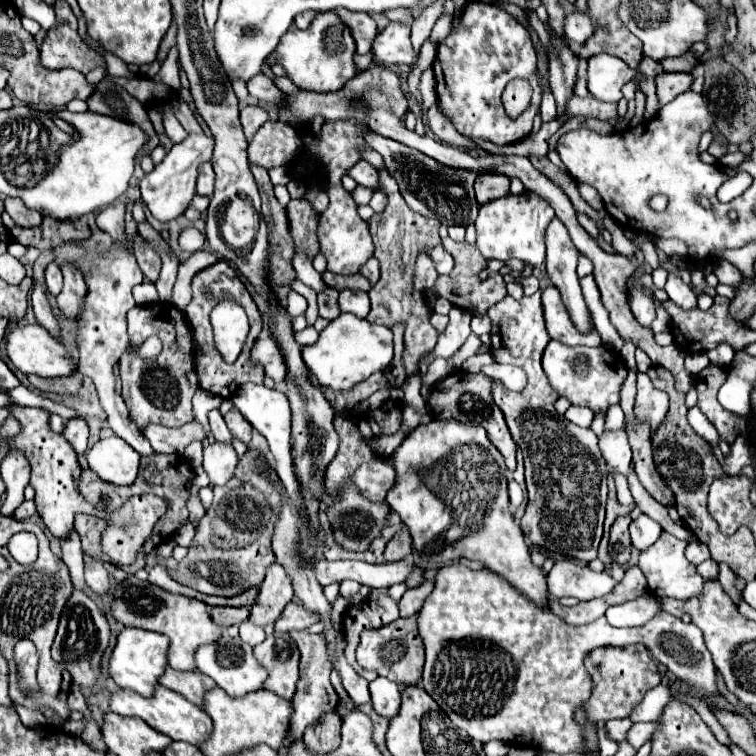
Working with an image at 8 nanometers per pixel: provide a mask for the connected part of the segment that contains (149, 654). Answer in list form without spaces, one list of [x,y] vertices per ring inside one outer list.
[[[125,627],[119,635],[117,635],[117,645],[111,653],[109,659],[109,675],[111,679],[125,689],[133,689],[143,697],[149,697],[153,693],[153,685],[157,683],[159,675],[163,675],[165,667],[167,667],[167,653],[169,647],[169,639],[161,633],[153,633],[153,631],[145,631],[145,629],[133,629],[133,627]]]

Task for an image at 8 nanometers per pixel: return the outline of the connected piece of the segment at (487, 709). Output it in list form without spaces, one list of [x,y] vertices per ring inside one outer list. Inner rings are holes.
[[[453,563],[443,567],[435,575],[435,589],[425,599],[419,615],[419,635],[425,647],[425,667],[421,685],[429,695],[437,701],[437,705],[449,715],[455,727],[467,731],[471,739],[487,743],[491,739],[501,739],[511,745],[529,745],[539,751],[555,751],[555,753],[583,753],[585,737],[581,725],[575,721],[575,711],[583,705],[593,687],[593,679],[585,669],[585,655],[597,647],[627,647],[641,643],[645,645],[653,659],[661,661],[679,681],[687,683],[687,687],[709,699],[719,695],[717,687],[717,667],[705,647],[701,629],[695,625],[685,625],[679,617],[673,617],[665,611],[659,611],[651,621],[643,627],[625,627],[615,629],[607,625],[601,617],[595,623],[571,627],[565,625],[551,611],[537,607],[531,599],[521,595],[511,587],[505,579],[499,579],[497,573],[483,569],[471,571],[461,563]]]

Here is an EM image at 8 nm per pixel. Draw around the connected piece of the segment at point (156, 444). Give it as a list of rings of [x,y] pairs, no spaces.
[[[151,423],[149,427],[143,427],[141,433],[149,439],[151,447],[157,453],[177,453],[177,455],[183,455],[185,445],[189,445],[191,441],[203,439],[203,429],[197,423],[187,423],[177,429]]]

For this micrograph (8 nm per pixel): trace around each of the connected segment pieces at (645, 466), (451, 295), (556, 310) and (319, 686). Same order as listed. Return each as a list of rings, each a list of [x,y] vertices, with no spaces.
[[[637,421],[637,423],[639,423],[637,431],[627,431],[631,449],[633,449],[635,473],[637,473],[639,481],[643,483],[643,487],[653,495],[653,499],[657,499],[663,505],[669,505],[671,491],[667,487],[663,487],[663,483],[659,481],[659,475],[655,471],[651,441],[649,441],[649,425],[645,421]]]
[[[443,239],[443,247],[445,251],[449,251],[455,259],[455,267],[451,271],[451,275],[439,275],[439,279],[435,281],[435,289],[441,297],[449,299],[453,305],[461,307],[461,309],[467,309],[469,313],[473,315],[481,315],[485,313],[491,305],[495,305],[497,301],[501,301],[507,291],[505,291],[505,281],[503,281],[503,275],[501,273],[489,273],[489,277],[485,281],[479,279],[479,273],[483,269],[487,269],[487,259],[481,255],[481,251],[477,251],[475,245],[469,245],[467,241],[463,243],[455,243],[453,239]]]
[[[547,287],[541,295],[541,303],[543,303],[543,311],[545,311],[545,321],[547,321],[547,331],[549,337],[555,341],[561,341],[569,347],[575,345],[601,345],[599,333],[591,333],[591,335],[581,335],[575,325],[569,319],[569,313],[565,309],[565,305],[561,303],[559,291],[557,287]]]
[[[293,631],[291,633],[293,641],[297,643],[297,649],[301,653],[301,659],[299,659],[299,673],[301,673],[301,679],[297,683],[297,691],[291,699],[291,705],[293,705],[293,713],[291,713],[291,719],[289,719],[289,731],[287,731],[287,737],[283,741],[283,747],[281,751],[287,753],[289,747],[297,741],[303,739],[303,733],[309,725],[315,725],[321,721],[323,715],[331,713],[337,709],[339,705],[339,697],[329,681],[329,661],[327,661],[327,653],[325,653],[325,639],[321,635],[309,635],[305,631]]]

